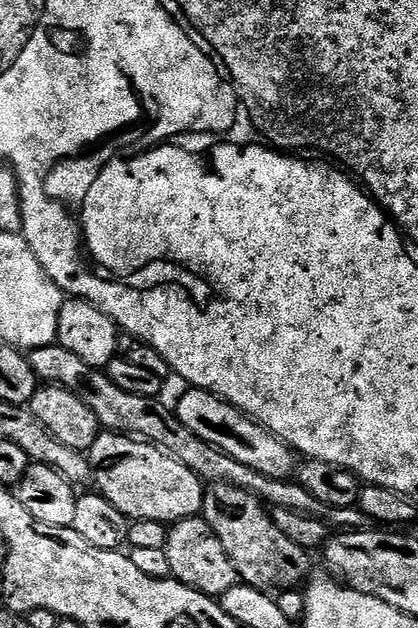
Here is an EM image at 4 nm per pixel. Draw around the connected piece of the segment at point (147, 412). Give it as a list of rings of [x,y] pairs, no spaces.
[[[59,343],[31,350],[28,353],[28,362],[30,367],[34,367],[36,376],[41,382],[61,385],[83,397],[84,402],[94,411],[94,415],[98,415],[100,424],[105,430],[151,441],[153,445],[160,446],[165,453],[177,457],[183,465],[190,467],[190,471],[197,473],[205,482],[229,481],[232,485],[241,485],[277,509],[307,511],[313,515],[325,512],[325,505],[295,480],[267,477],[238,463],[221,449],[206,443],[206,439],[198,439],[198,435],[194,435],[194,431],[190,431],[190,427],[186,427],[186,423],[178,419],[175,408],[168,406],[167,409],[162,403],[163,400],[154,397],[143,397],[131,394],[130,391],[122,391],[122,387],[111,381],[104,369],[95,369],[90,367],[90,363],[82,363],[82,359],[74,351],[66,351],[66,347],[62,347]]]

